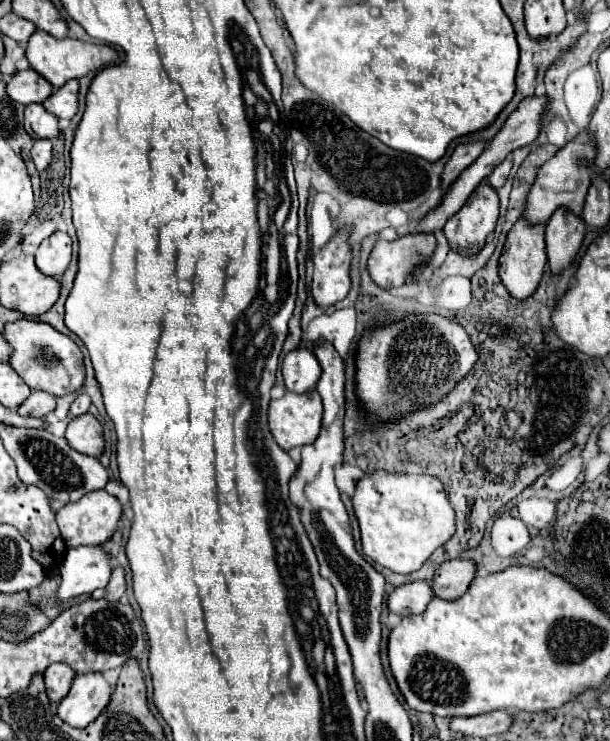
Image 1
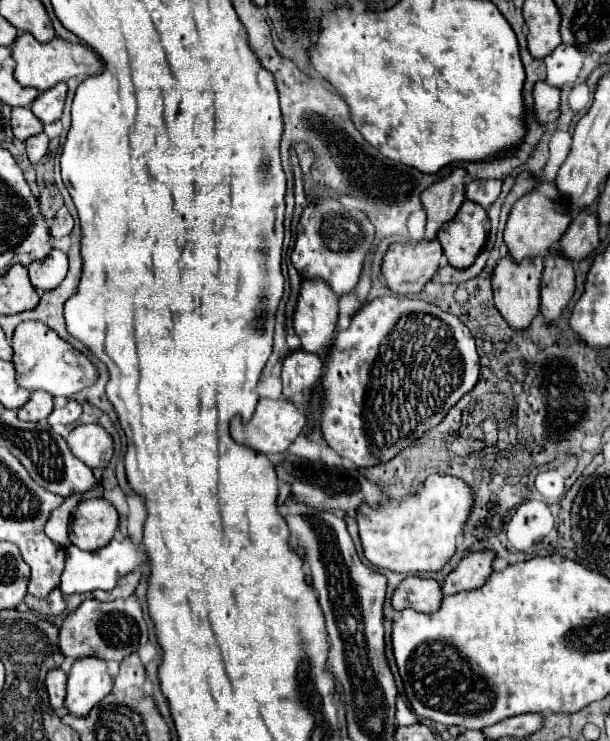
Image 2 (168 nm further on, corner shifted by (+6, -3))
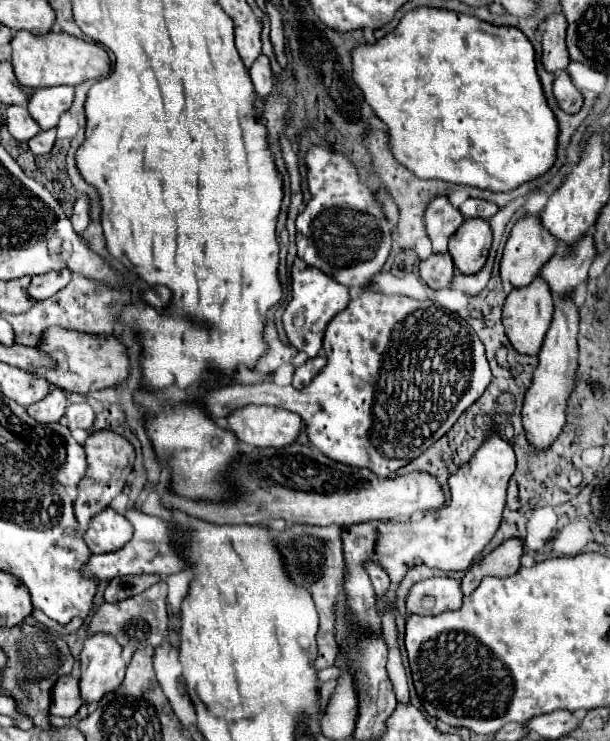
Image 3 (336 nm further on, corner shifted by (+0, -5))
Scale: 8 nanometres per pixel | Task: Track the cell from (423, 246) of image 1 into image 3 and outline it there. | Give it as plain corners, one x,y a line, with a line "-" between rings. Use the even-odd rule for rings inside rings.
449,252
431,254
429,258
421,260
421,264
419,264
419,276
433,290
447,288
453,280
453,270
455,268
453,268
453,260
451,260

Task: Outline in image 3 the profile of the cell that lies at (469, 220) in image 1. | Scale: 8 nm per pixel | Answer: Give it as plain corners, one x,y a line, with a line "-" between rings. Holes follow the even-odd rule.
465,220
461,228
449,238
449,254
453,256
455,268
463,274
477,274
487,260
483,252
491,246
491,242
493,234
487,220

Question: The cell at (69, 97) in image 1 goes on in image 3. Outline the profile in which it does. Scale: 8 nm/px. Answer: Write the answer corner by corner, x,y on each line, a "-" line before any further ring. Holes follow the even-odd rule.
53,86
53,88
39,88
31,96
27,108
41,130
55,128
59,116
67,112
73,104
73,88
71,86

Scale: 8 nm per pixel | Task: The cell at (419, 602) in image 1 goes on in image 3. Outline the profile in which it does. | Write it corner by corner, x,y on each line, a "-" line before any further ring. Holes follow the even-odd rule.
427,578
409,590
407,612
437,616
447,610
461,608
461,588
453,578

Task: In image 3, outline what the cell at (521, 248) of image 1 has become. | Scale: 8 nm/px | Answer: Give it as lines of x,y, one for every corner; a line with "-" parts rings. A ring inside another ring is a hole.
535,276
533,282
527,284
525,288
513,288
505,298
503,326
505,326
505,332
511,340
511,344
521,354
531,354
531,356
539,354
539,348
543,344
551,318
553,318
553,298
549,292
549,284
545,284
545,280
541,280
541,276

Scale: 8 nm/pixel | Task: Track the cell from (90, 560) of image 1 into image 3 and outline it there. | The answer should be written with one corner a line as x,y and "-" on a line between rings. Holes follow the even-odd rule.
127,510
125,518
131,522
133,526
133,538
115,552
109,554
93,554
89,556
89,560
83,564
81,568
81,576
85,576
87,580
95,580
95,582
103,582
103,580
113,580
117,576
129,576
129,574
173,574
173,572
181,572
185,568
185,562
179,558
179,554
173,550
171,544
171,528
165,520
157,518
157,516
147,516
139,510

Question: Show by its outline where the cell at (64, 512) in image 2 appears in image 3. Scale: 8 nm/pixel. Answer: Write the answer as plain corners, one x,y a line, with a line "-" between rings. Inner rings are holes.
99,430
89,434
89,438
83,444
87,452
87,476
81,480
77,486
77,500
75,500
75,518
77,518
77,528
69,528
69,536
81,536
87,530
89,518
103,508
109,506
109,502
123,492
127,478
133,468
135,460
135,450
133,446
117,432
111,430

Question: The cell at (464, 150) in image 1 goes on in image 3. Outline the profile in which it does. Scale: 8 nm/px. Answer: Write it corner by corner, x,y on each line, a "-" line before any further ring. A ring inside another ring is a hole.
435,196
429,202
425,212
425,226
433,242
433,252
447,252
447,240
463,220
465,218
461,216
459,208
455,208
447,196

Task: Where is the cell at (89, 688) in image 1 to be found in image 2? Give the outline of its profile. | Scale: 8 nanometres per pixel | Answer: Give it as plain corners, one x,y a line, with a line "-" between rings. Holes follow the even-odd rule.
77,658
67,682
67,708
73,716
87,716
113,688
113,676
101,658

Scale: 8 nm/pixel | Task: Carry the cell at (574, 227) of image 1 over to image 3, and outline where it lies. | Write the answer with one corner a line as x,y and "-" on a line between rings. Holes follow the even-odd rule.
565,296
565,300
555,300
553,320
543,340
539,352
539,366
533,372
533,384
525,394
525,404
521,412
527,438
535,448
547,448
557,438
557,434
565,424
565,402
575,386
577,324
579,324
579,310
573,302
573,296

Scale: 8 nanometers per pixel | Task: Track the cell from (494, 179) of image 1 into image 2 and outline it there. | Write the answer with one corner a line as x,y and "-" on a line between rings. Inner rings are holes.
473,180
465,188
465,198
487,210
495,202
499,192
501,192
499,180

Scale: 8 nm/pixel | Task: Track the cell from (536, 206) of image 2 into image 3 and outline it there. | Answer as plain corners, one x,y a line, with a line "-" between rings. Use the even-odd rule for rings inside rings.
523,216
515,222
509,240
505,244
503,250
503,258
501,258
501,278
507,284
507,280
513,286
527,286
537,272
543,268
543,264
555,254
557,248
557,240
553,240
553,236
549,236
549,232
545,232
545,228
541,228
541,218
537,216

